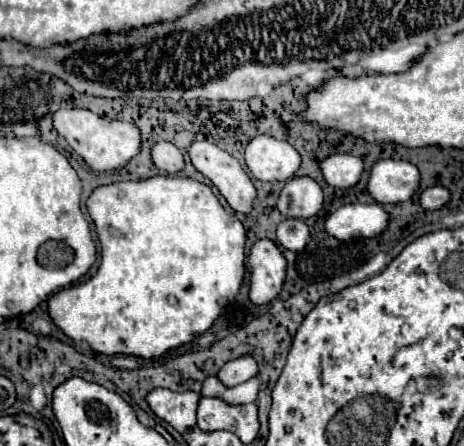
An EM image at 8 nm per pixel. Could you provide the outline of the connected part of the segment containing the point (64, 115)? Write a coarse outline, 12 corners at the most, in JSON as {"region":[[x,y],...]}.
{"region":[[59,109],[53,127],[95,171],[139,153],[135,125]]}

